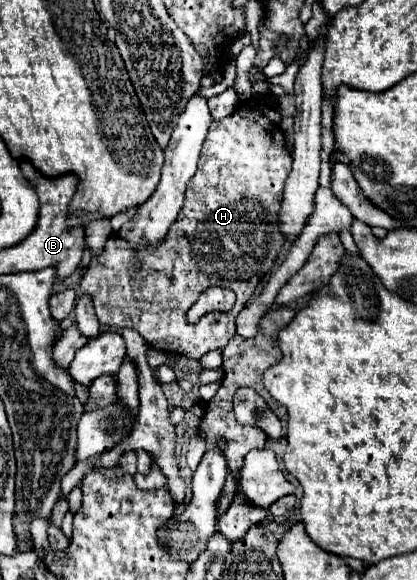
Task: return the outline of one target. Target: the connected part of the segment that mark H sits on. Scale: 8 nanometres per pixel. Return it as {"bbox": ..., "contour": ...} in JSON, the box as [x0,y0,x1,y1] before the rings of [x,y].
{"bbox":[80,102,292,360],"contour":[[[252,102],[242,104],[224,120],[214,120],[204,140],[198,170],[188,182],[184,208],[180,210],[178,220],[172,224],[166,240],[156,248],[150,246],[134,252],[126,240],[114,238],[108,240],[104,252],[90,262],[80,288],[92,296],[100,324],[114,330],[132,328],[152,348],[166,354],[182,354],[190,360],[198,360],[198,352],[224,348],[228,342],[190,342],[192,326],[188,326],[186,312],[202,290],[210,286],[224,286],[236,292],[238,300],[232,312],[238,314],[240,308],[244,308],[252,298],[260,280],[274,268],[276,256],[284,244],[284,236],[278,228],[278,210],[290,166],[292,156],[286,150],[284,134],[274,122],[264,118],[260,108],[252,106]]]}

